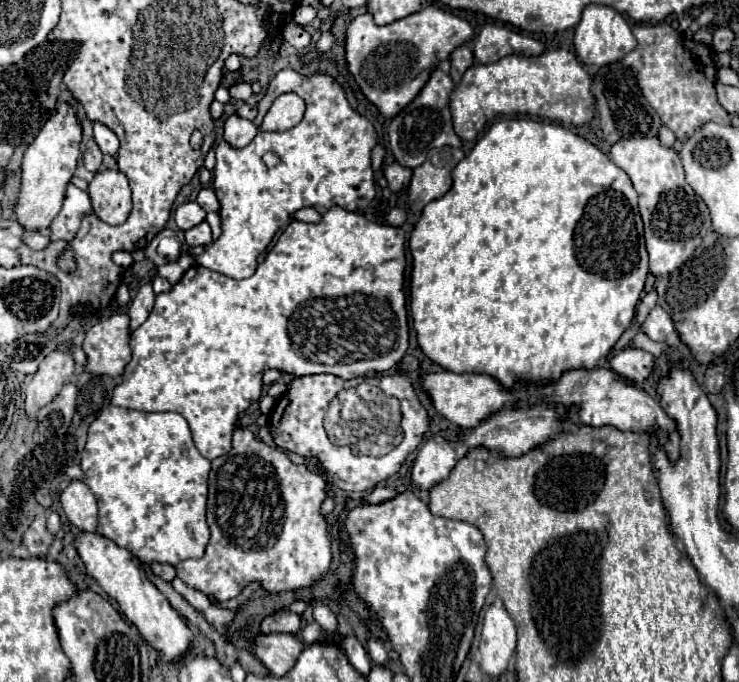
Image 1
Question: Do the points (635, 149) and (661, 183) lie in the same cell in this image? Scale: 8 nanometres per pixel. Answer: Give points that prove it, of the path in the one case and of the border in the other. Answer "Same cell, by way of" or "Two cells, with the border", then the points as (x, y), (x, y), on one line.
Same cell, by way of (650, 169)

